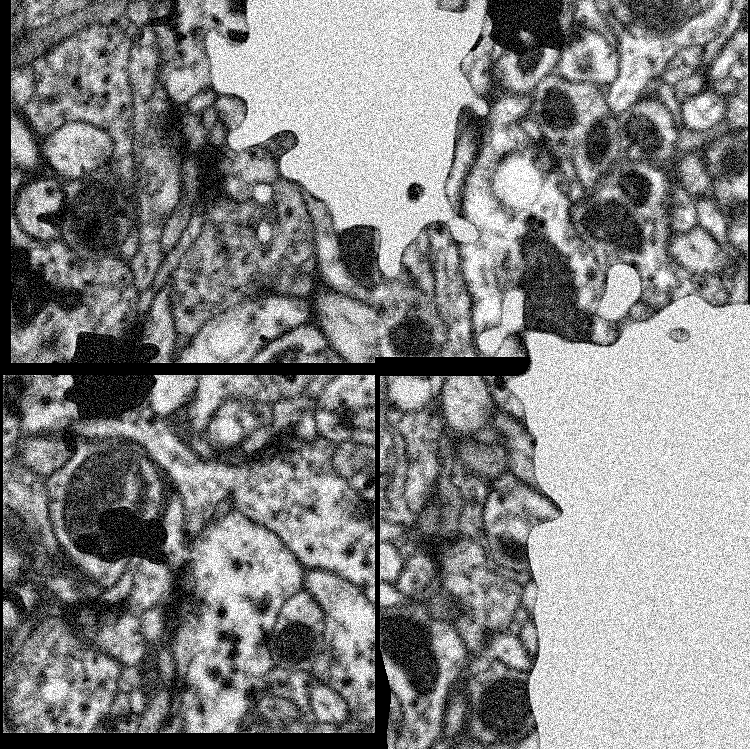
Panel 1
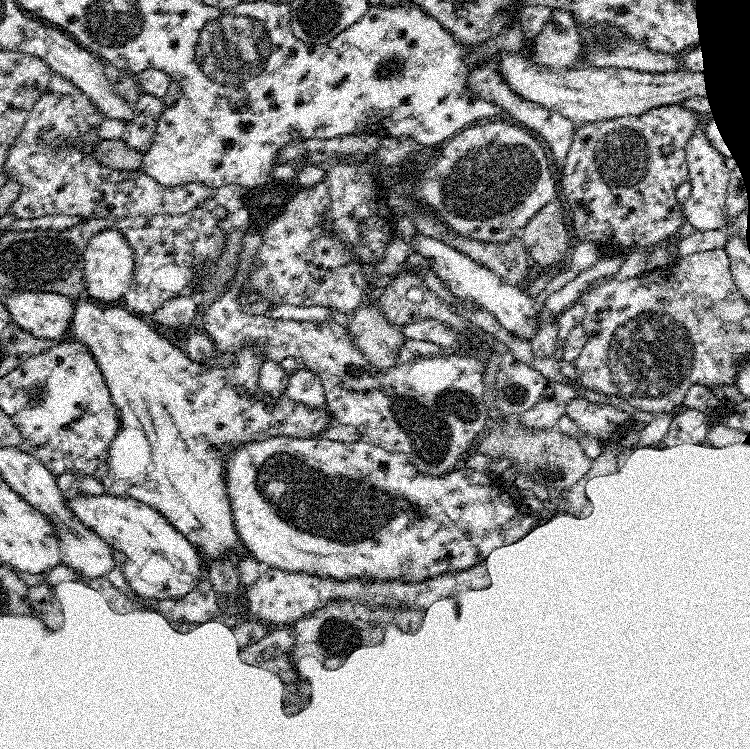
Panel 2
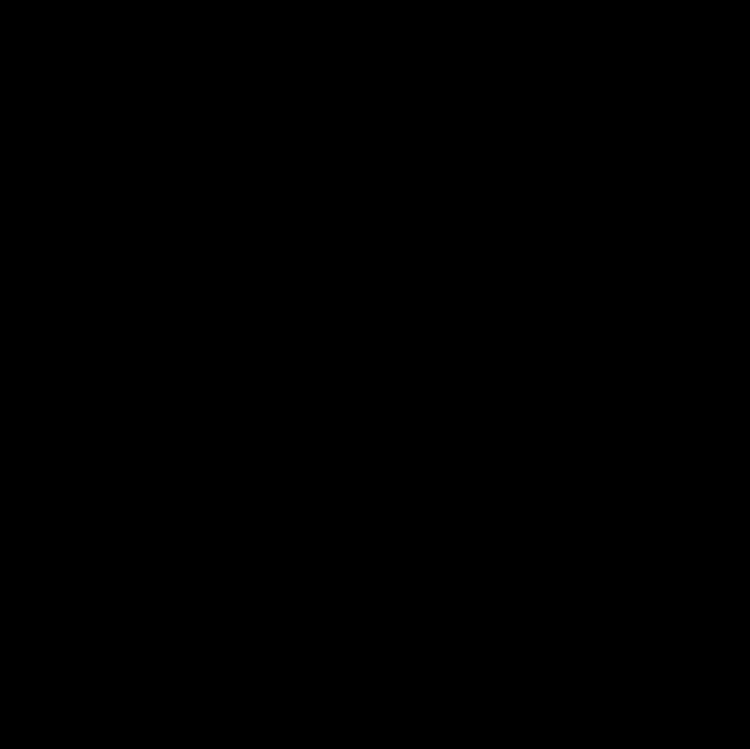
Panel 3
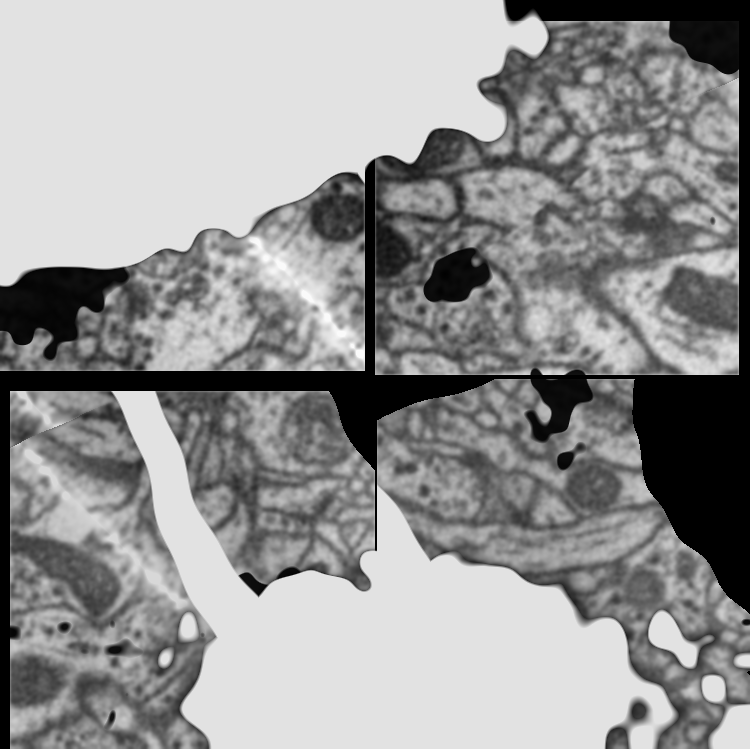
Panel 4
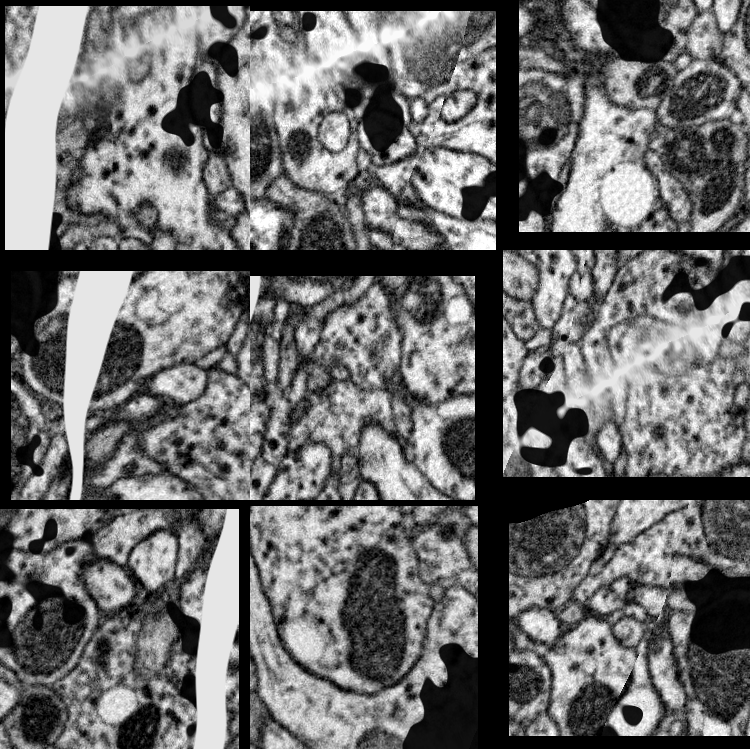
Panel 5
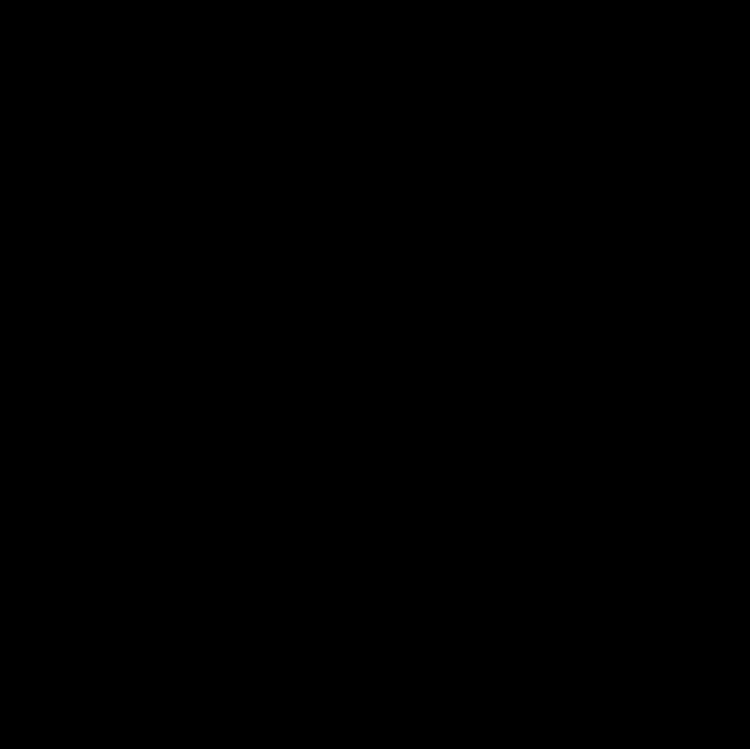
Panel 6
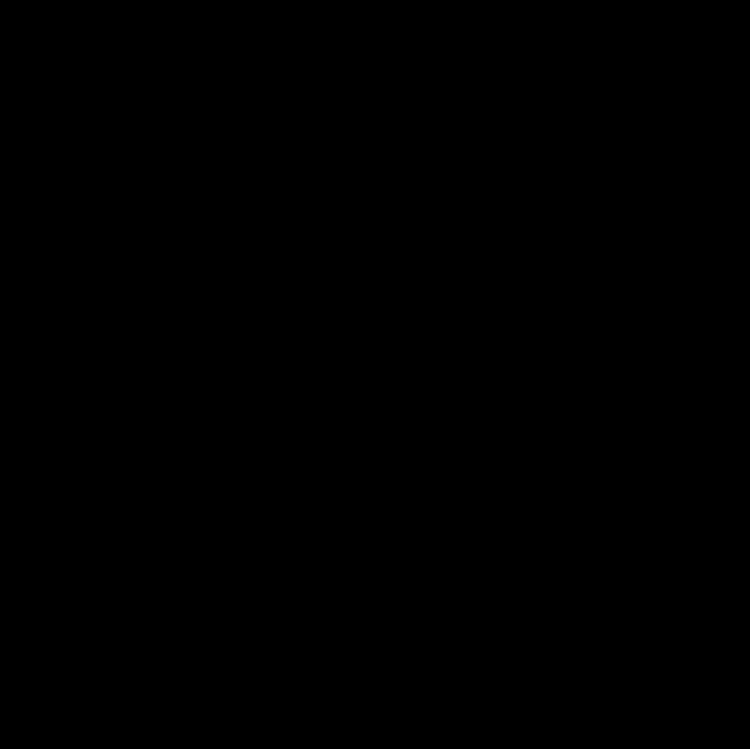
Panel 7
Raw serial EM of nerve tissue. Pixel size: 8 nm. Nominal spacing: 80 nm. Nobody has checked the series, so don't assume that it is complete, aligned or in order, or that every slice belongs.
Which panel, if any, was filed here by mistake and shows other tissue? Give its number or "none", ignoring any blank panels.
none

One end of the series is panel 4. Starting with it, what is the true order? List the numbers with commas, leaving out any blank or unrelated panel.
4, 2, 1, 5

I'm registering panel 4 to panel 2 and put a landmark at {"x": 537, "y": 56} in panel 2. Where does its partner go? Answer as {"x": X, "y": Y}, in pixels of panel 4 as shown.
{"x": 523, "y": 523}

